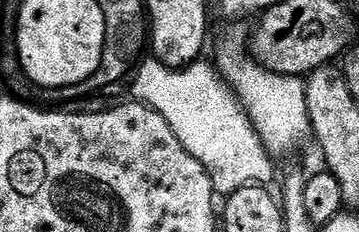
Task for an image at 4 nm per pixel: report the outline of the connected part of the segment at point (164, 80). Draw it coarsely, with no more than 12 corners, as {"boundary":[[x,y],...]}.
{"boundary":[[213,63],[135,71],[217,195],[268,184],[273,155]]}

